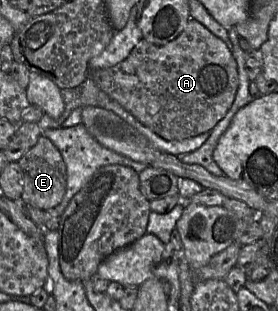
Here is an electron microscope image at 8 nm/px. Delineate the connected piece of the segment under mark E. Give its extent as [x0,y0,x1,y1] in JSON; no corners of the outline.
[17,135,66,211]

